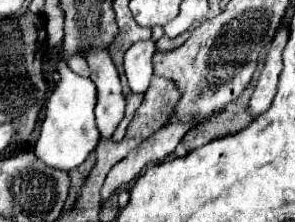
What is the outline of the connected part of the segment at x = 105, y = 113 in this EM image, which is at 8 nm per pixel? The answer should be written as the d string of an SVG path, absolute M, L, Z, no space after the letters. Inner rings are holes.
M107 49L103 51L91 51L87 55L87 63L91 69L91 81L97 87L97 105L95 105L95 119L101 137L111 137L115 127L119 125L119 119L123 119L123 93L121 83L115 65L111 63L111 57L107 55Z

